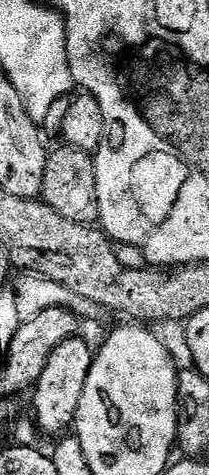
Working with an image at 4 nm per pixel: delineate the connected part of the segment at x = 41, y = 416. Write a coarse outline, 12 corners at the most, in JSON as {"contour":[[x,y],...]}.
{"contour":[[82,335],[61,342],[30,393],[33,423],[74,425],[95,361]]}

